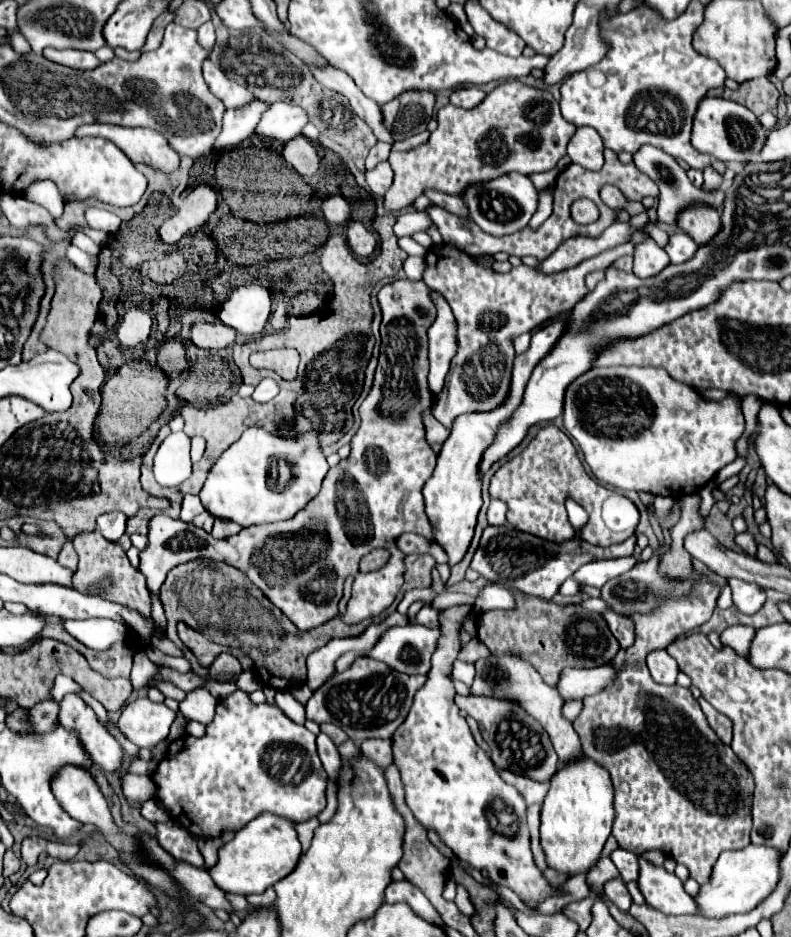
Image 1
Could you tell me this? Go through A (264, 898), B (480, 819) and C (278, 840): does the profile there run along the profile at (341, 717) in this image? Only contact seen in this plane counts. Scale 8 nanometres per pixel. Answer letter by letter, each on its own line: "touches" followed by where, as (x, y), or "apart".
A: apart
B: touches (407, 713)
C: apart

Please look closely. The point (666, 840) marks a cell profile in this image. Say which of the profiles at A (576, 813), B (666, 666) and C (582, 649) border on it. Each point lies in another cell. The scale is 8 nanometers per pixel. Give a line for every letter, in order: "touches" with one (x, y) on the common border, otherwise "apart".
A: touches (611, 784)
B: touches (650, 673)
C: touches (613, 655)

